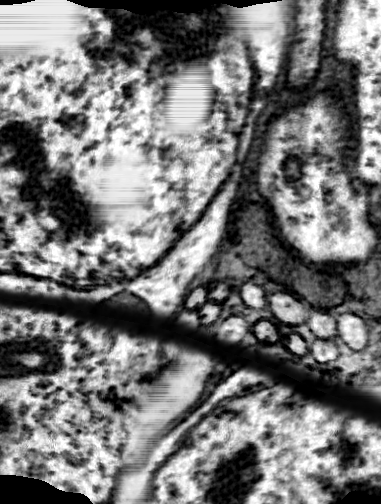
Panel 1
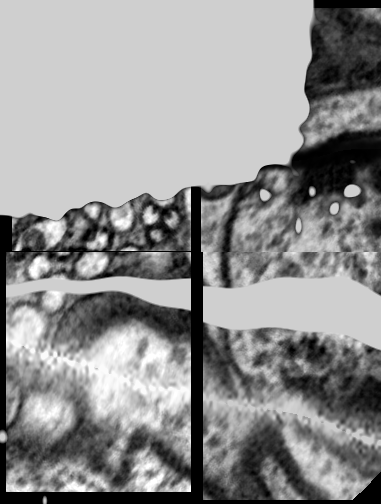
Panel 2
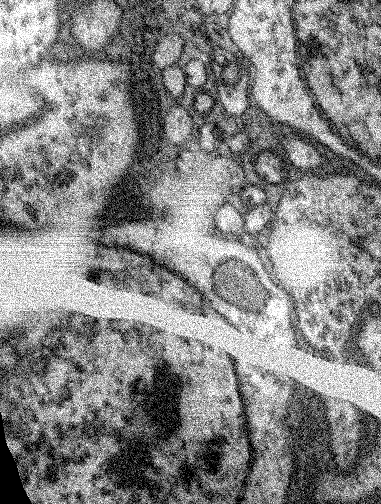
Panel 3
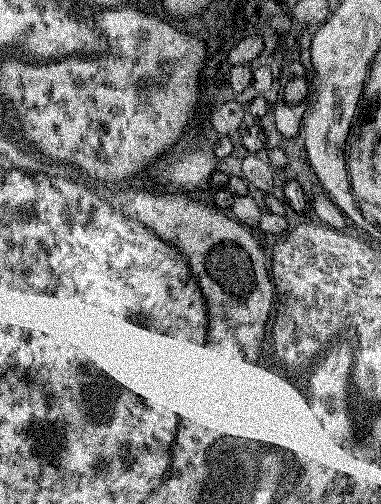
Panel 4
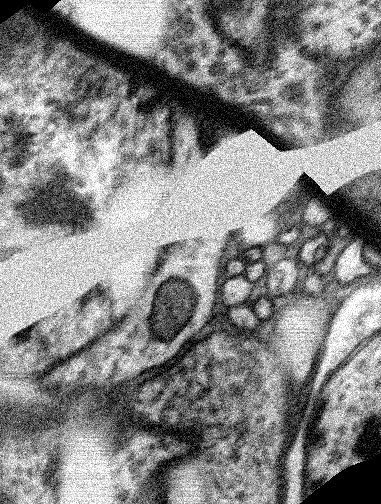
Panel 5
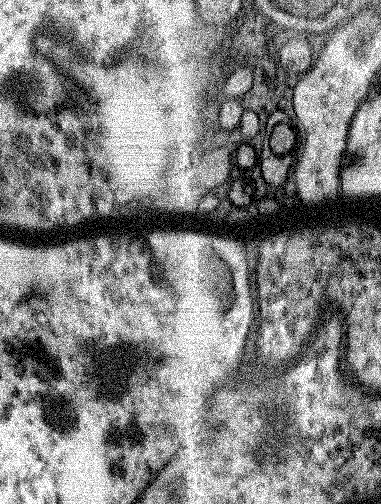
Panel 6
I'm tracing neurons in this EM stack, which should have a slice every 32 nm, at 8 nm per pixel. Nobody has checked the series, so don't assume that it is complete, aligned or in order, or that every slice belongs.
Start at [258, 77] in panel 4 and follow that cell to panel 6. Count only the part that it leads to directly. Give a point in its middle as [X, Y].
[249, 125]

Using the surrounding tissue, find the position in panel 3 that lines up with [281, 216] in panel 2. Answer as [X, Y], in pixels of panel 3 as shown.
[156, 344]

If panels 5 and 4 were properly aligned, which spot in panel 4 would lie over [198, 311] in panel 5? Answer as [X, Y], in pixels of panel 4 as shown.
[248, 249]

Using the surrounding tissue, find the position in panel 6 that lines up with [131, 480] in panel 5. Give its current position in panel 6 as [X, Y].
[330, 411]

